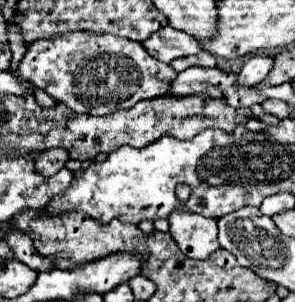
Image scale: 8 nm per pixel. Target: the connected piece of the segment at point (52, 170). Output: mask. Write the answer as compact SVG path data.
M51 149L51 151L43 151L37 155L35 159L35 169L45 175L51 177L55 175L59 169L65 167L65 161L69 159L69 153L65 149Z

